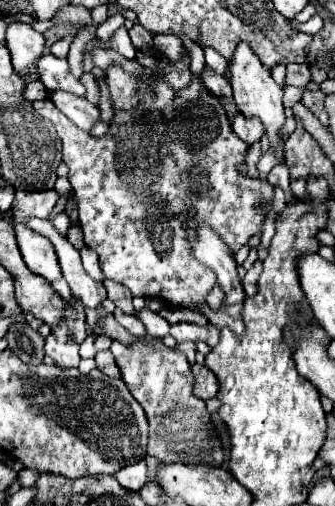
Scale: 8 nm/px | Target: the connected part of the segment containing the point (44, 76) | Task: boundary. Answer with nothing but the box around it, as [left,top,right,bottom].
[37,53,85,97]

